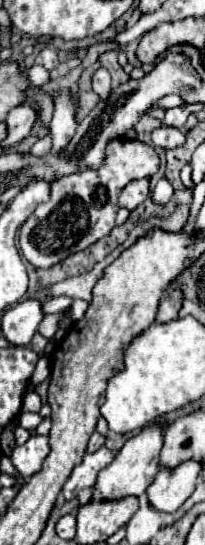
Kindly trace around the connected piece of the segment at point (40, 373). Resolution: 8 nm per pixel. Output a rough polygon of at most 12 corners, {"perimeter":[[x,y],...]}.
{"perimeter":[[39,358],[31,377],[33,386],[41,384],[51,373],[51,362]]}

